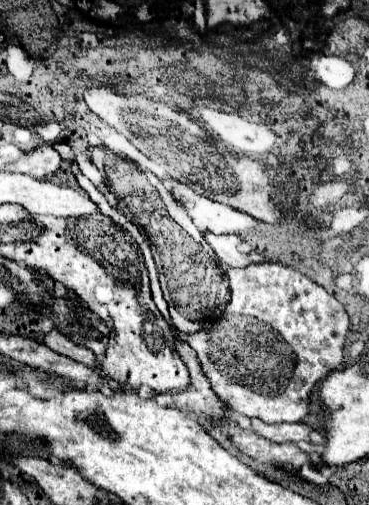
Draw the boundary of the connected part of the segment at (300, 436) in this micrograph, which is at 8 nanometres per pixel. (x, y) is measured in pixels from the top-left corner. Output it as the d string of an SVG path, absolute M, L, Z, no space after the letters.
M251 419L251 427L257 435L267 437L275 443L287 443L287 441L309 441L311 427L305 423L277 423L277 425L265 425L259 419Z

